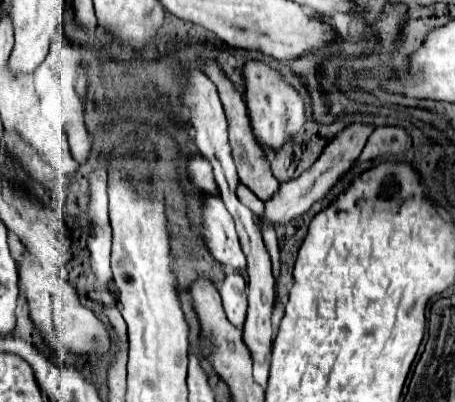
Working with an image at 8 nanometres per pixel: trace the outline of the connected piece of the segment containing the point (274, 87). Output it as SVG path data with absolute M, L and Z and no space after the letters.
M248 62L244 66L244 82L246 82L246 104L252 118L252 132L268 150L280 148L294 132L302 128L306 120L304 102L300 94L292 86L284 84L280 76L262 62Z

